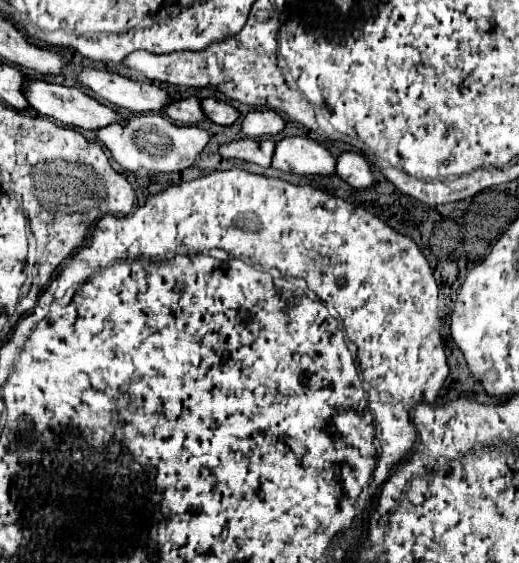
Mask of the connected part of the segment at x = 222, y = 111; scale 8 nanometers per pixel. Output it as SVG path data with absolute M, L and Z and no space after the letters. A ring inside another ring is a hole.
M215 98L203 100L203 108L205 108L207 118L219 126L231 126L239 118L239 110L235 106L231 106L229 102L215 100Z

